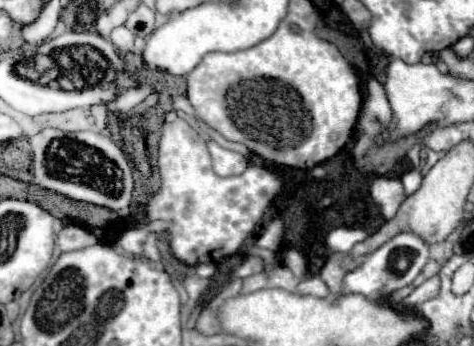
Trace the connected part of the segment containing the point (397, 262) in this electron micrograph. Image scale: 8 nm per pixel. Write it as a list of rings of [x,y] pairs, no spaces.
[[[401,232],[395,238],[391,238],[387,244],[383,244],[379,250],[369,254],[367,260],[357,270],[349,272],[343,278],[343,294],[359,292],[369,298],[385,298],[391,292],[411,284],[415,276],[423,270],[423,266],[429,262],[429,254],[431,254],[431,246],[423,238],[411,232]]]

